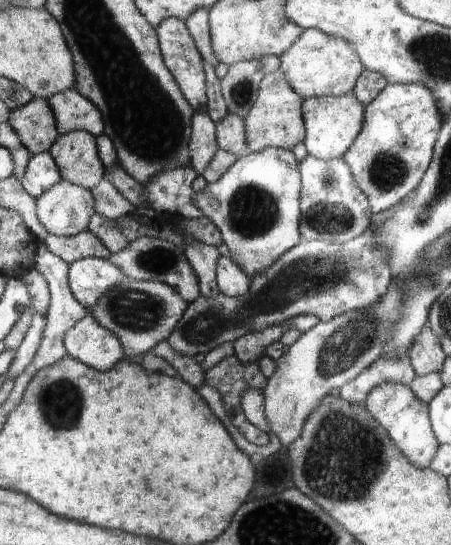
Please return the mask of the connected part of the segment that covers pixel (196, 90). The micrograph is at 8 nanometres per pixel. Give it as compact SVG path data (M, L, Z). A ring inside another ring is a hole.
M170 17L156 27L157 37L160 39L161 53L164 55L165 65L173 73L181 92L185 95L194 112L207 112L207 98L205 87L203 58L198 50L196 40L190 34L185 21Z

